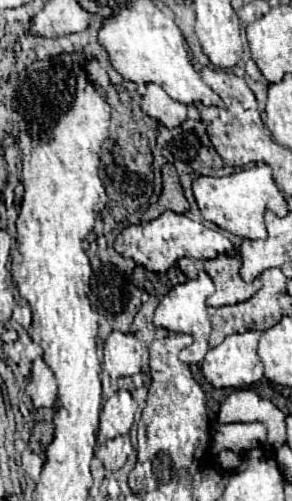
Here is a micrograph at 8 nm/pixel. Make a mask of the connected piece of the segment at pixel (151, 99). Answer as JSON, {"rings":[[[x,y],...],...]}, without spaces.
{"rings":[[[154,83],[148,85],[142,97],[142,111],[166,127],[178,127],[186,121],[186,107],[170,99],[168,93]]]}

